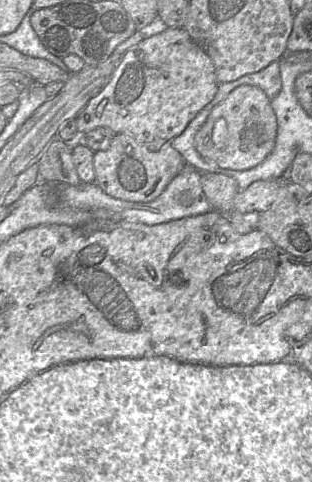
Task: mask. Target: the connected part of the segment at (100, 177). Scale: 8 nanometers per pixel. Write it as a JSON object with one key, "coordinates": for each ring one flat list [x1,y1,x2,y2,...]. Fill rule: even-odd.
{"coordinates":[[114,134,106,150,93,154,94,183,106,194,129,202,148,202,155,199,167,184,186,166,186,162,170,141,159,140,143,144,127,134]]}

